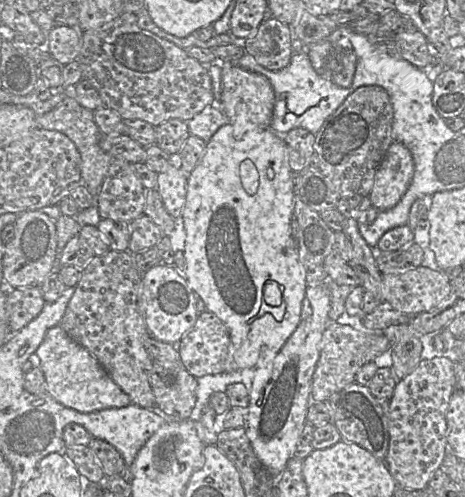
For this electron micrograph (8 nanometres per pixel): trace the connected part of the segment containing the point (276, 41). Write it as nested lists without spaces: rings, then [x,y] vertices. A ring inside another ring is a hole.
[[[268,10],[257,32],[245,41],[244,49],[264,68],[279,71],[291,61],[292,40],[289,26],[278,21]]]

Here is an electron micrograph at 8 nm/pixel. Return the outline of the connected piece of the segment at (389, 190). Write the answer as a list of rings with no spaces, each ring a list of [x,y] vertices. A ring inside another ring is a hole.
[[[394,140],[377,170],[369,195],[371,203],[379,211],[395,207],[409,188],[414,171],[411,151]]]

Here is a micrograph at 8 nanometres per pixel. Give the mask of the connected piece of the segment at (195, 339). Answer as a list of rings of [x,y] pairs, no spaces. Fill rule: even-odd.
[[[206,309],[197,315],[194,325],[184,334],[177,347],[185,368],[197,379],[236,370],[228,328],[214,313]]]

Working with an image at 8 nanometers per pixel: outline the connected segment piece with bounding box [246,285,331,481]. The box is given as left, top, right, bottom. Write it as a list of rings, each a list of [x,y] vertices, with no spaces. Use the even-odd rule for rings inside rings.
[[[327,285],[308,286],[296,330],[267,365],[255,370],[246,429],[257,457],[275,481],[282,476],[289,458],[293,456],[307,422],[313,374],[322,348],[323,333],[330,322],[330,309],[331,296]]]

